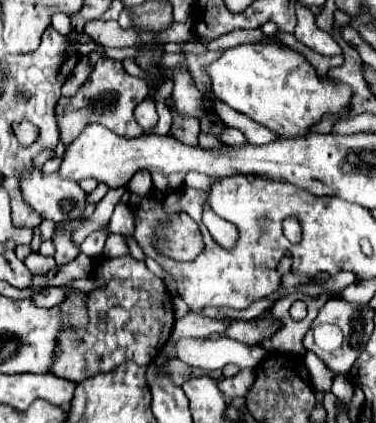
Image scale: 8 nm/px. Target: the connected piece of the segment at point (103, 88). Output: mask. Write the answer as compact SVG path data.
M100 58L88 82L82 84L78 94L74 98L60 98L56 106L56 120L62 130L62 142L68 146L82 132L82 128L92 122L110 128L118 136L128 136L128 138L142 136L144 130L138 126L134 118L134 108L144 100L144 96L146 94L142 94L142 78L132 78L130 74L126 74L126 70L118 60Z

